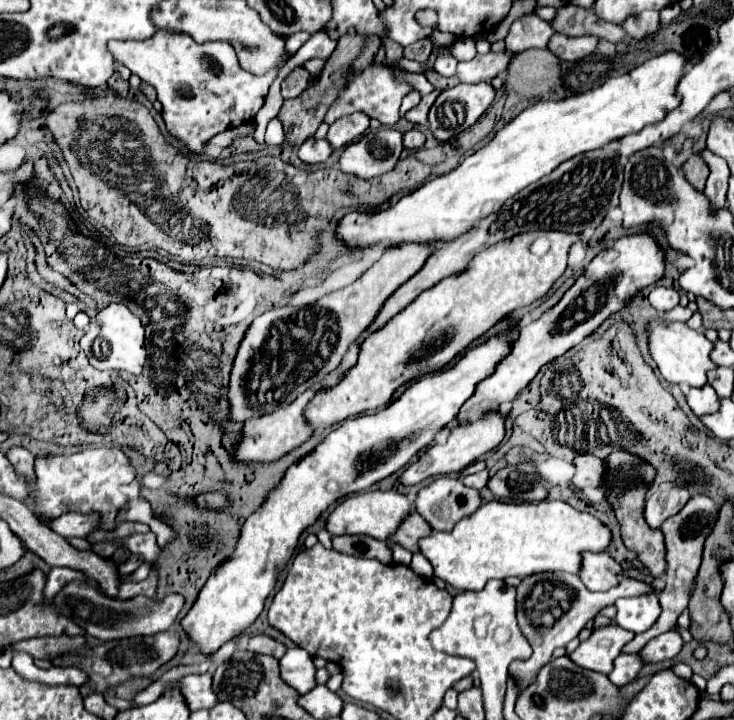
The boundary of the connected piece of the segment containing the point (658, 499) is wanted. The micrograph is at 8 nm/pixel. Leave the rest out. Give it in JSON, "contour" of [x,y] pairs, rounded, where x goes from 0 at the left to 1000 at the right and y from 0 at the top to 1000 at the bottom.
{"contour":[[[901,671],[898,679],[879,696],[879,724],[887,735],[898,735],[906,721],[922,715],[939,696],[939,679],[933,674]]]}

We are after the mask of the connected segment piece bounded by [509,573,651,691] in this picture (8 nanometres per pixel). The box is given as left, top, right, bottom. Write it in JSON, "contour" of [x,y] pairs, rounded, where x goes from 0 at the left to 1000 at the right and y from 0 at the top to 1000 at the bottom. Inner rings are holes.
{"contour":[[[726,796],[721,801],[710,804],[710,813],[704,813],[704,863],[707,874],[721,890],[726,910],[715,918],[699,918],[693,924],[693,935],[704,940],[707,960],[718,954],[734,929],[748,921],[751,907],[759,899],[770,899],[778,888],[783,888],[800,863],[805,863],[822,840],[835,840],[843,829],[865,829],[865,824],[881,824],[887,821],[887,813],[854,804],[843,810],[843,815],[835,815],[830,821],[802,821],[786,799],[778,796]]]}

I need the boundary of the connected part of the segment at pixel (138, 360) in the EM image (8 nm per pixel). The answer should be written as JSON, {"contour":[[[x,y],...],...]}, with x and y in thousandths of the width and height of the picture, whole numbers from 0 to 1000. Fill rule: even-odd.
{"contour":[[[151,421],[143,429],[138,429],[121,451],[119,465],[110,471],[110,485],[121,493],[124,504],[132,513],[159,513],[159,515],[176,515],[181,521],[189,521],[200,504],[200,482],[198,482],[198,457],[168,421]],[[129,471],[138,476],[146,476],[149,488],[140,490],[138,482],[129,485]]]}

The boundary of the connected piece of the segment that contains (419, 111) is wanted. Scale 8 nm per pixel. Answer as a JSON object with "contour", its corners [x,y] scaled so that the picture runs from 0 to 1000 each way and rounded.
{"contour":[[[590,126],[590,129],[582,129],[579,135],[574,135],[574,143],[571,143],[568,149],[563,149],[563,151],[552,160],[552,165],[560,168],[560,171],[568,171],[568,174],[582,174],[582,157],[584,157],[587,146],[593,143],[595,132],[598,132],[598,126]]]}

